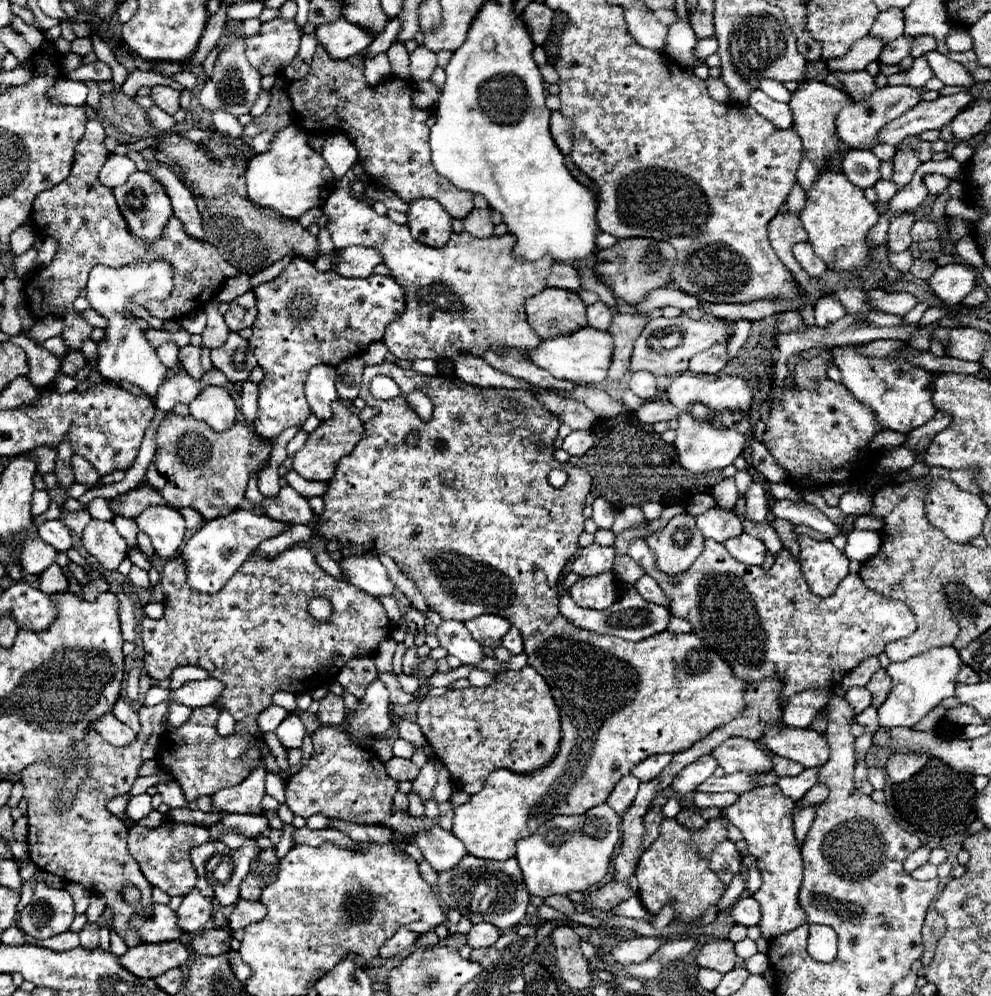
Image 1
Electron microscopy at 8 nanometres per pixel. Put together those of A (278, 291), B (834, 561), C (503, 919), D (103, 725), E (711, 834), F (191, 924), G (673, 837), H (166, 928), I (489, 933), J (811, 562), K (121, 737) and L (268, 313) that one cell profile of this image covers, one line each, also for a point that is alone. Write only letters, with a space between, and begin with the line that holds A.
A L
B J
C
D K
E G
F
H
I

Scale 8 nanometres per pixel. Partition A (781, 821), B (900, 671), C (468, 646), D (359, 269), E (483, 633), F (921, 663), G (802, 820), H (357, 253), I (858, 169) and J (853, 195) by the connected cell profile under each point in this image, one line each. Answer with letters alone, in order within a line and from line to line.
A
B F
C
D H
E
G
I
J

